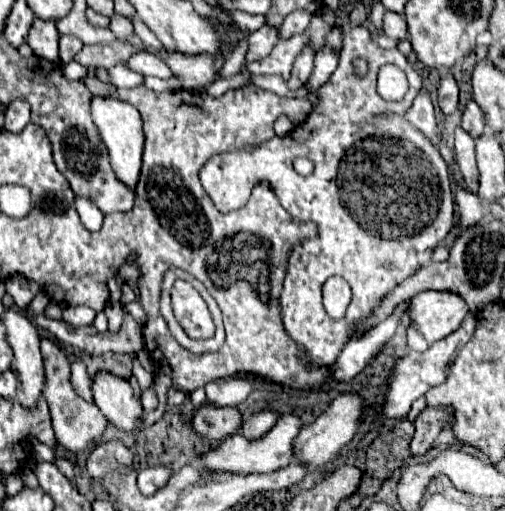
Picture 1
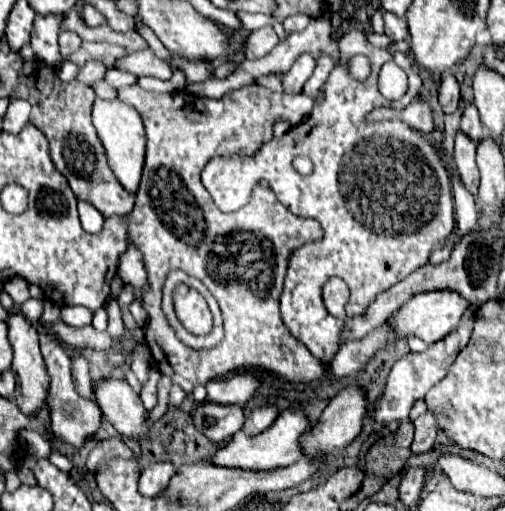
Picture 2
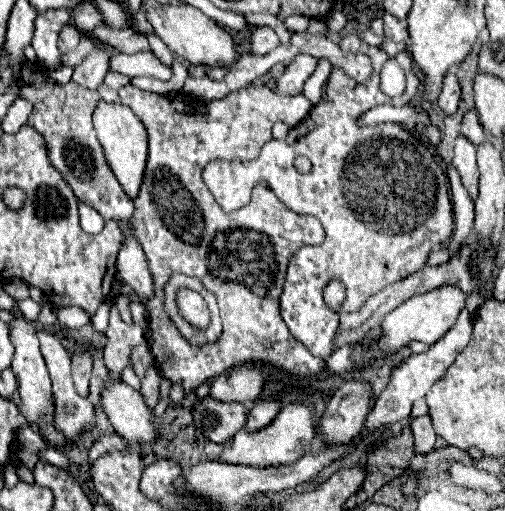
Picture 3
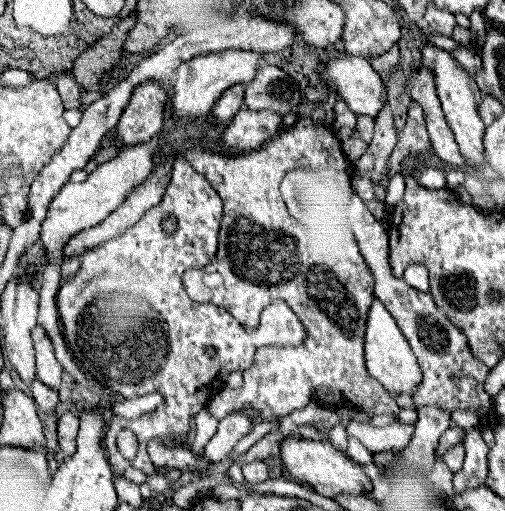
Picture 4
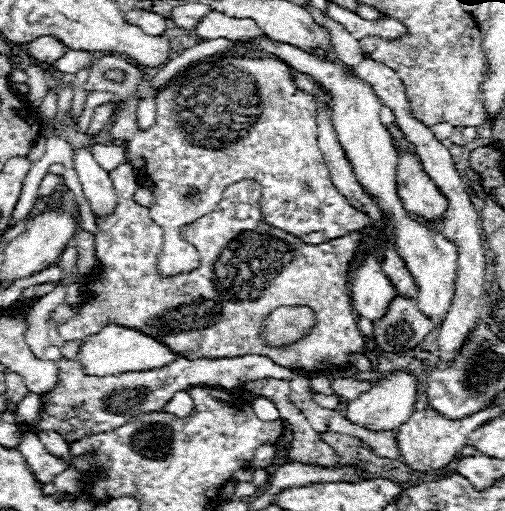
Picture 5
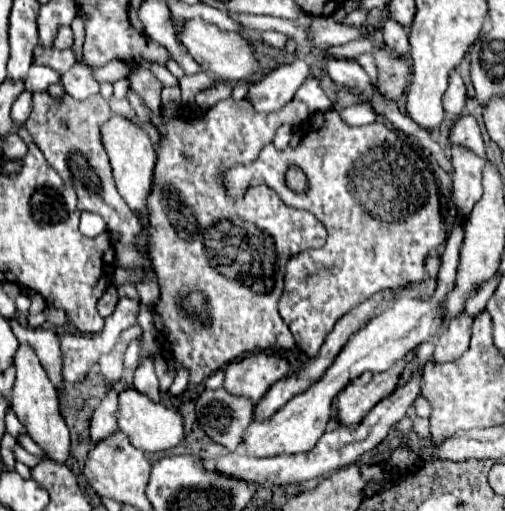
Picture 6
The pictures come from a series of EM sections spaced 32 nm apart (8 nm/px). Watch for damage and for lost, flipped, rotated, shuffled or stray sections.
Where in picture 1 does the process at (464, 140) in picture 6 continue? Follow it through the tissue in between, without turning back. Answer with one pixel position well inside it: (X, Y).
(473, 122)

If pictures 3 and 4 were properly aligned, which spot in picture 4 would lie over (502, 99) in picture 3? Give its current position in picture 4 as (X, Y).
(16, 431)

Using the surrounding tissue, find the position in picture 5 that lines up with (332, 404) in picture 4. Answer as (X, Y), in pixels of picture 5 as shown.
(86, 282)

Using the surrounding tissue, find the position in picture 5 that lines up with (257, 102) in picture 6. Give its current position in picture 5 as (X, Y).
(105, 213)

